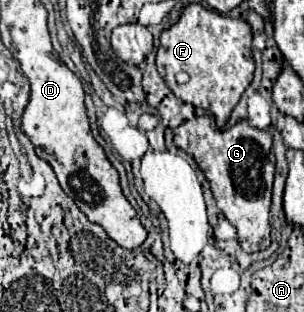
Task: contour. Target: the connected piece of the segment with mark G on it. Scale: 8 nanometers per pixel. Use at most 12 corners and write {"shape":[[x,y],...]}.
{"shape":[[208,115],[174,129],[246,253],[270,245],[272,135]]}

